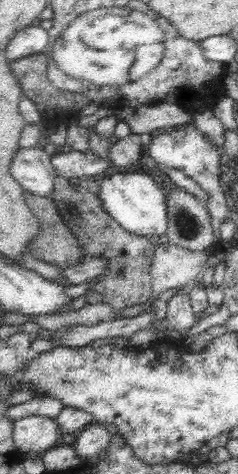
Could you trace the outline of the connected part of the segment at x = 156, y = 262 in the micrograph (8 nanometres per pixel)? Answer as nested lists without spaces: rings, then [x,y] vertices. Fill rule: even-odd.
[[[172,243],[158,245],[151,260],[152,294],[146,302],[121,308],[119,318],[135,317],[153,306],[158,294],[194,282],[211,263],[213,256],[205,250],[188,250]]]

